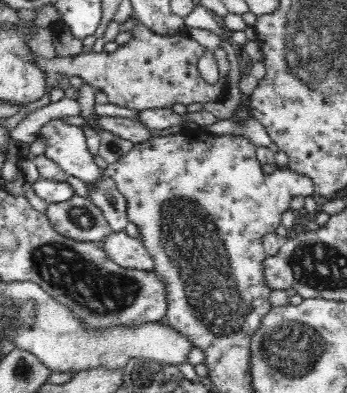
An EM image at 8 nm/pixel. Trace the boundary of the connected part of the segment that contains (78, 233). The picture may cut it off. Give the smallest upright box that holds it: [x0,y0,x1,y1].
[44,195,112,243]

